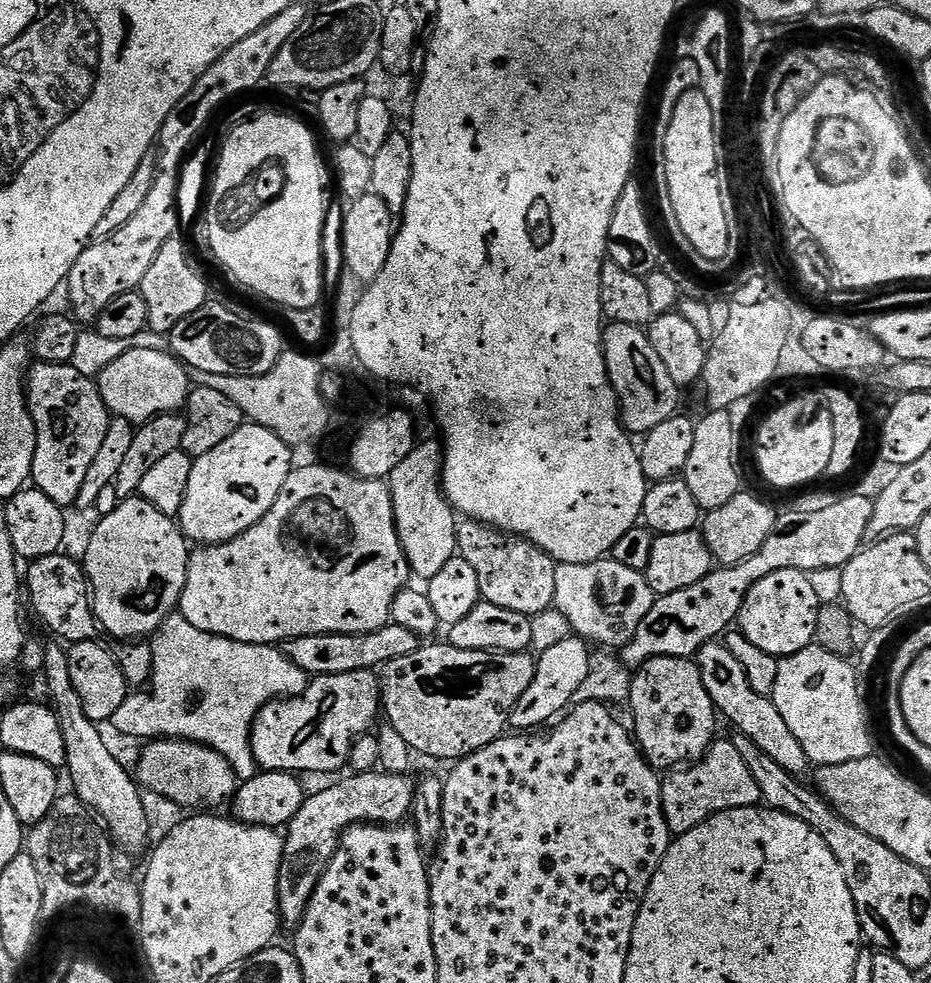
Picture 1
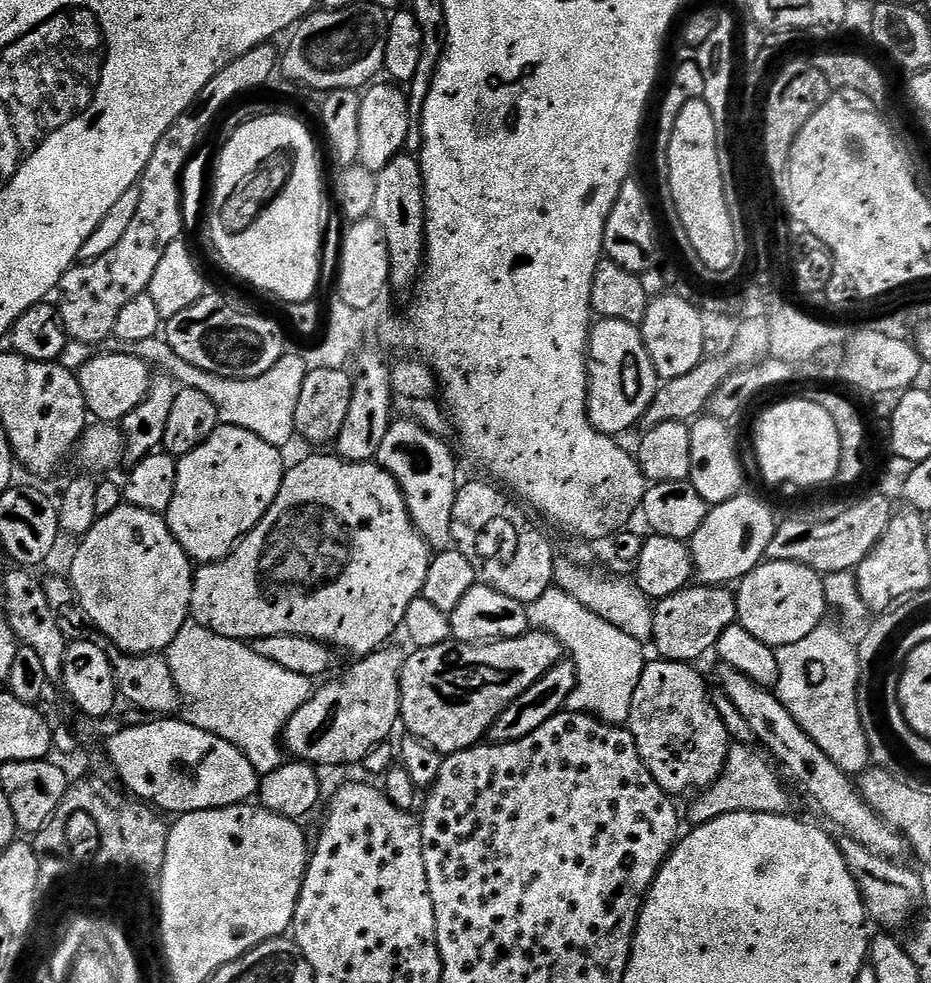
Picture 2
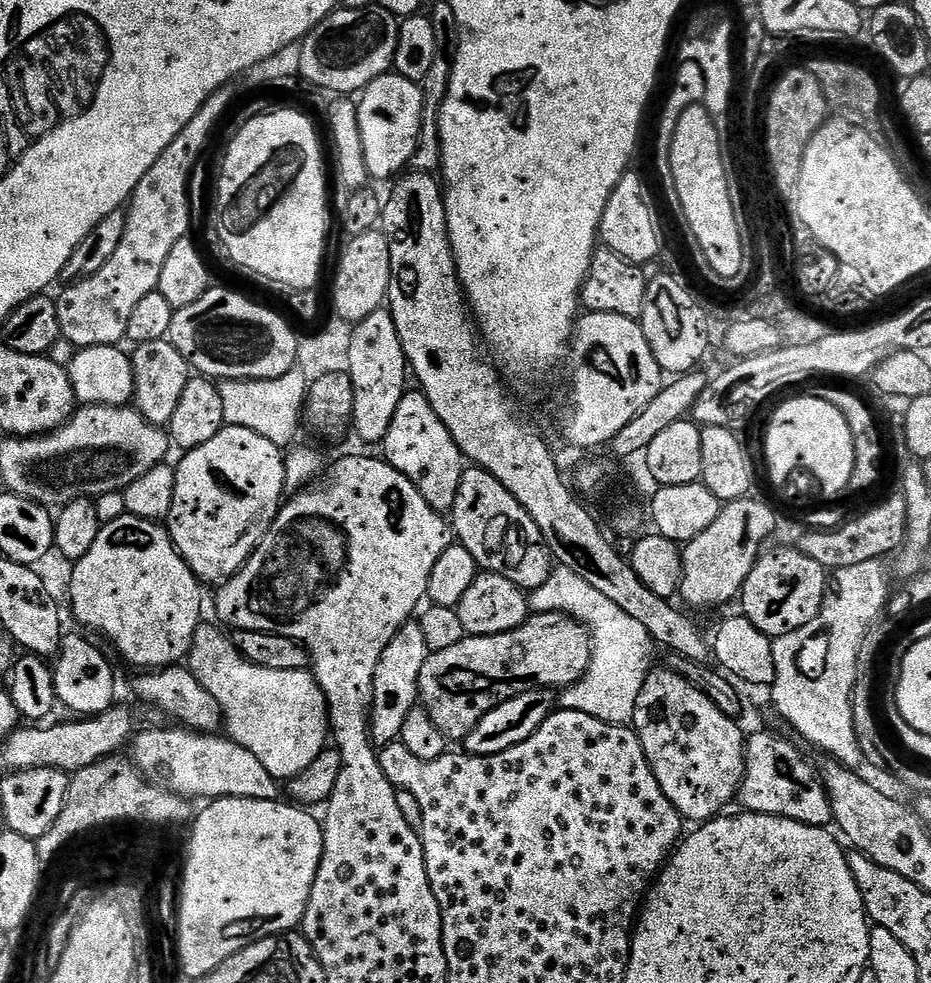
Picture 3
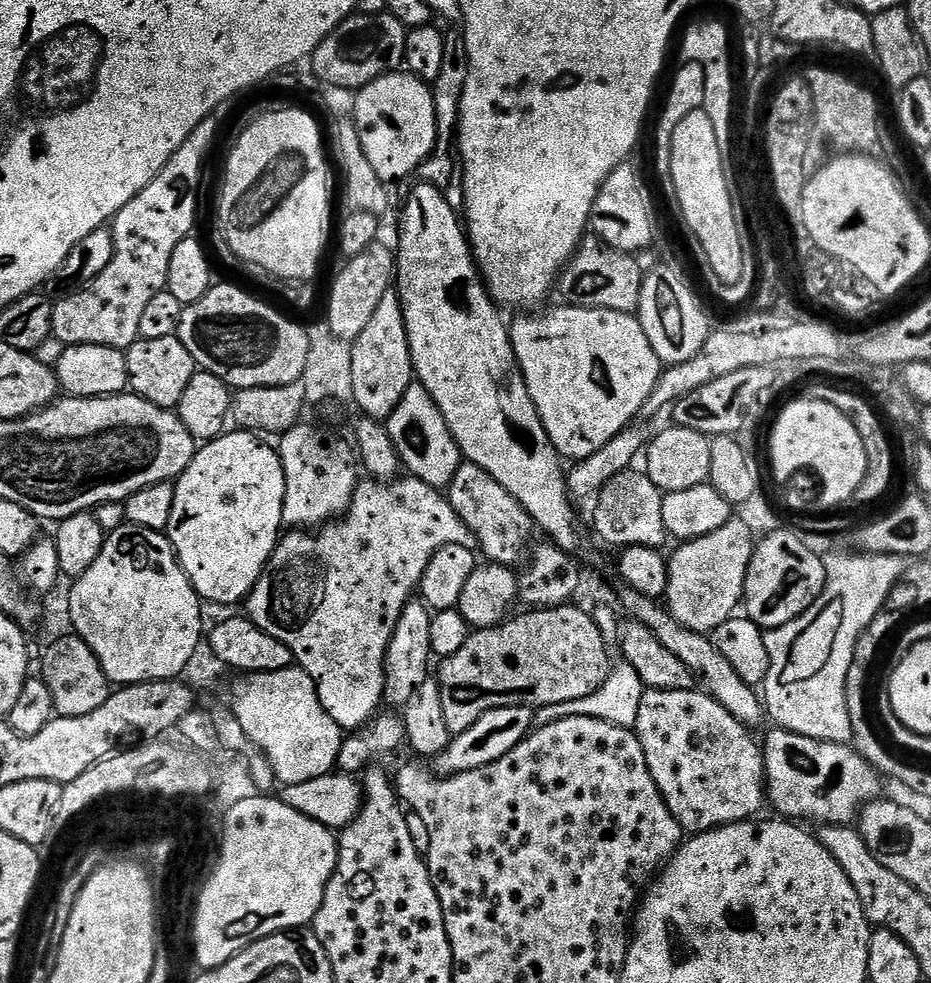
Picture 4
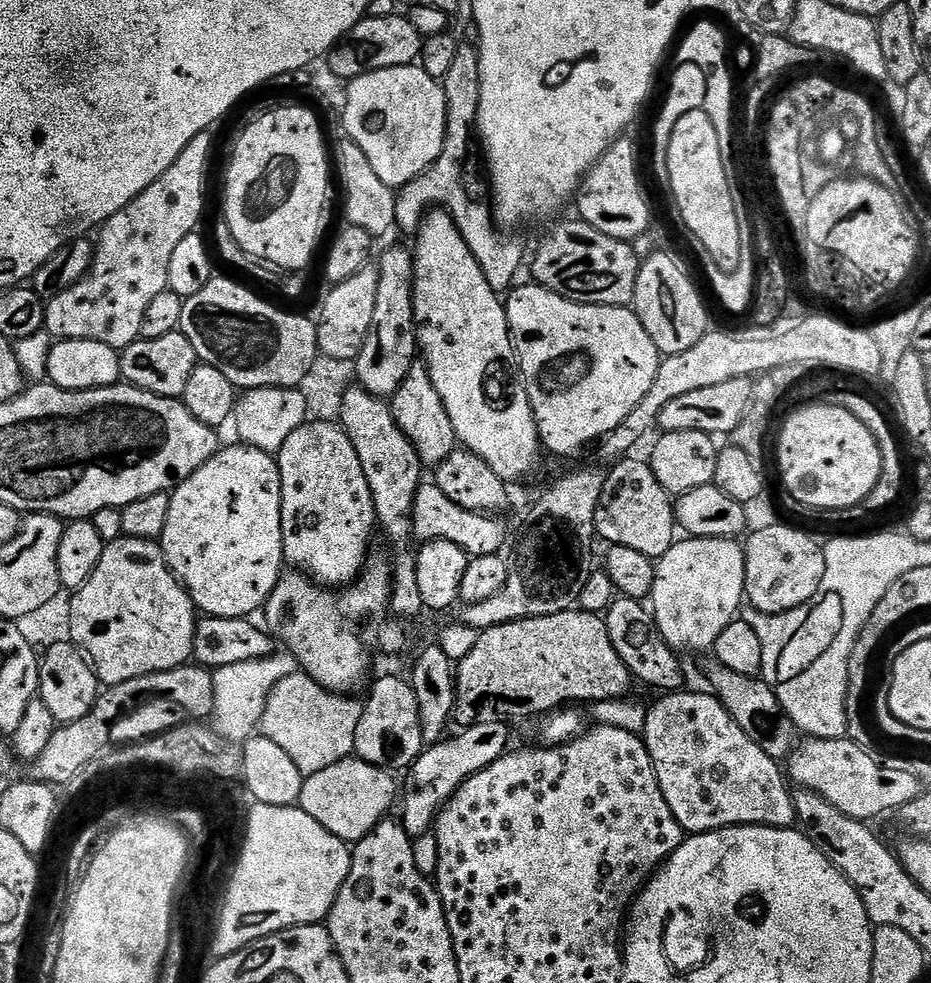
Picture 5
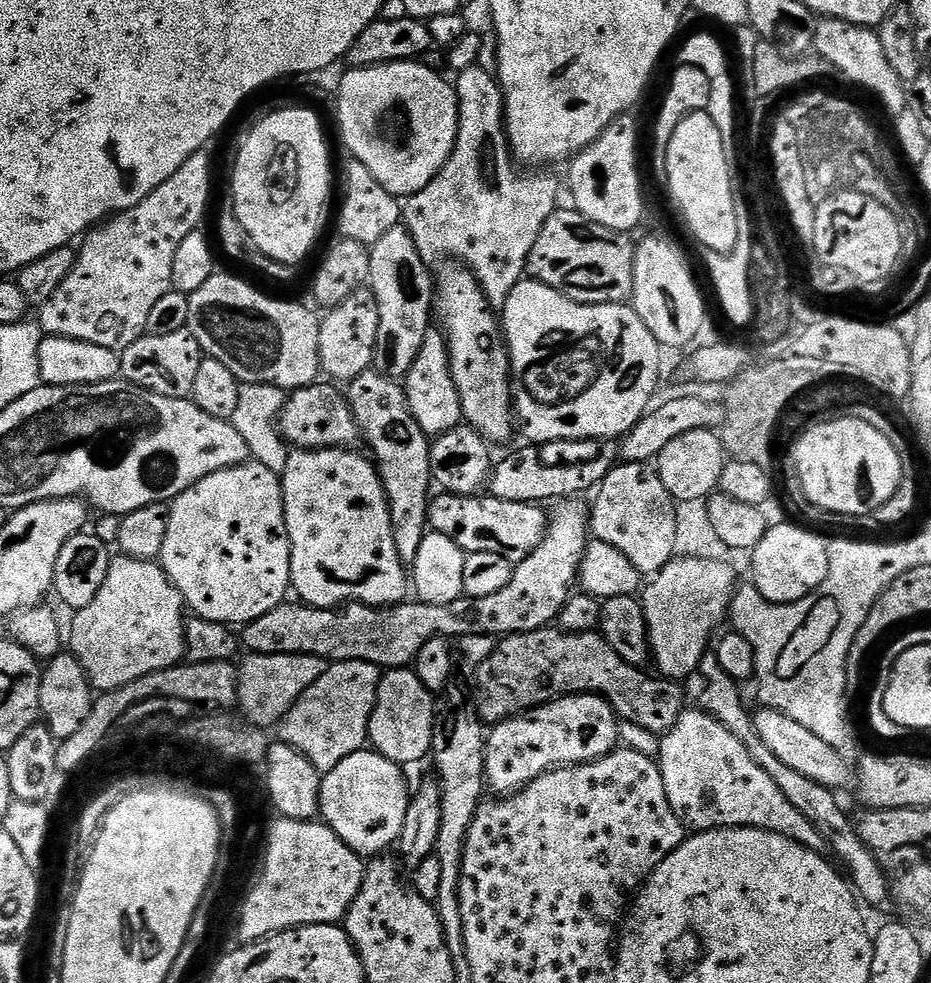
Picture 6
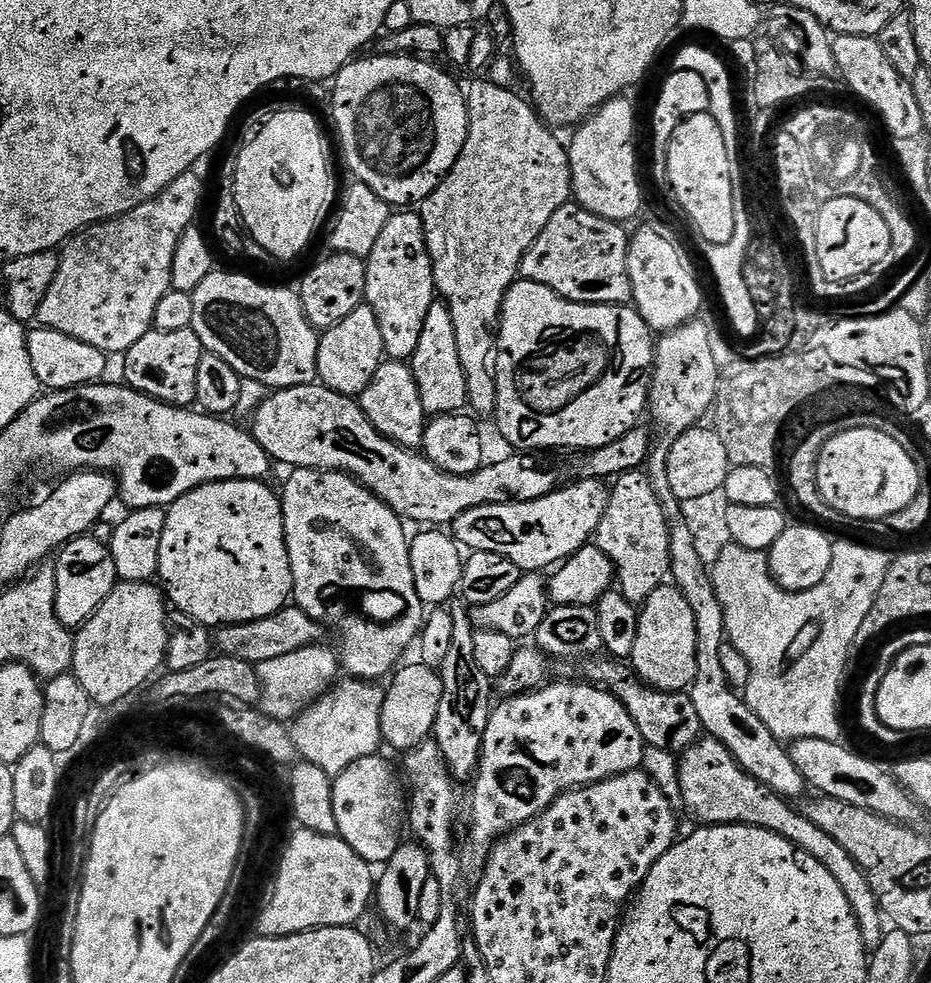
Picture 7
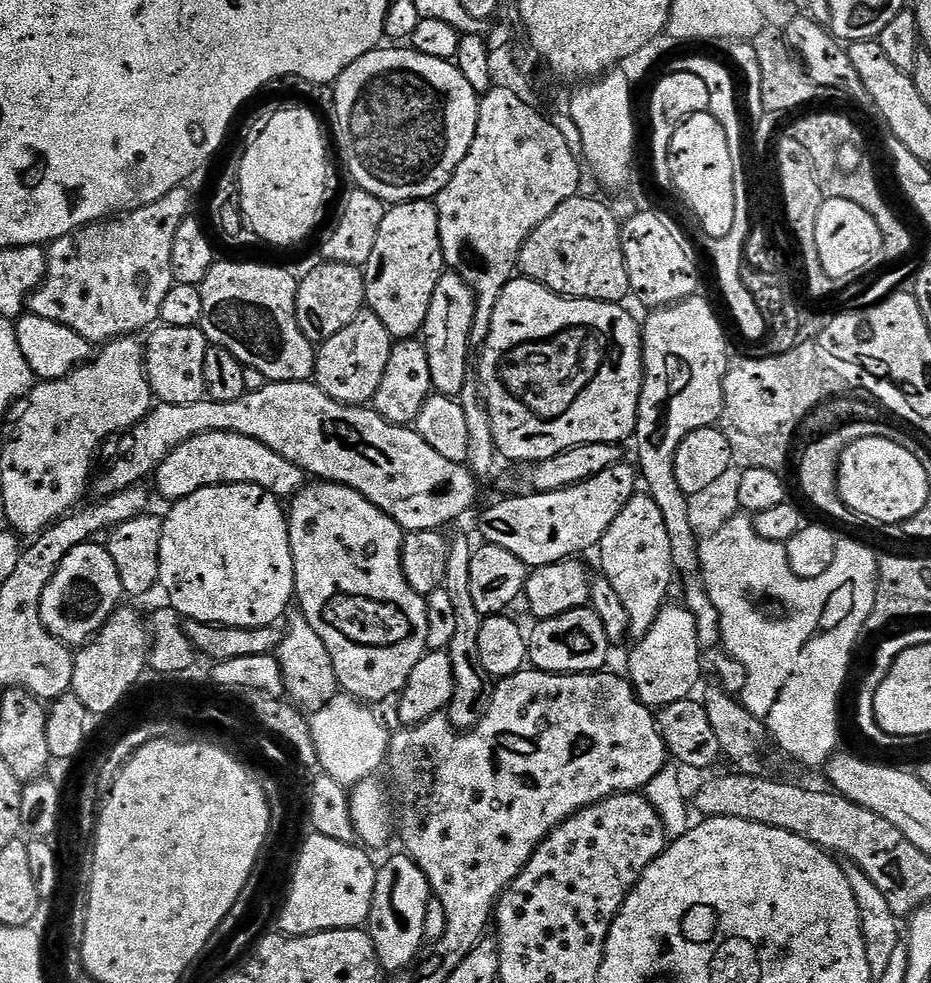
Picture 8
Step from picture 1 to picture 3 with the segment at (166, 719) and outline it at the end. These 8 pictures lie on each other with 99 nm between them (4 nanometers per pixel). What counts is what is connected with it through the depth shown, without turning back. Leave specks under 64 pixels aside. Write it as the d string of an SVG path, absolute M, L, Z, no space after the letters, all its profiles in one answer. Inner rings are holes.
M201 623L194 634L192 649L186 657L186 667L214 696L223 716L222 728L229 740L250 750L251 754L266 766L273 778L279 782L293 780L302 774L326 750L330 740L330 721L328 719L328 700L318 686L315 675L308 670L266 670L266 666L254 666L237 650L235 643L219 632L215 623Z

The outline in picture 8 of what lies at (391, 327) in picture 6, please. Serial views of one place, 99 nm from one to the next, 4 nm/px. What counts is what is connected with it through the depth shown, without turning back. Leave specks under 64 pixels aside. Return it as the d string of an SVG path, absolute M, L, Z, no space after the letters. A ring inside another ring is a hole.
M406 200L393 203L384 213L382 226L378 226L378 238L374 241L374 250L362 267L364 269L364 299L367 307L374 314L378 314L378 318L382 318L382 326L386 326L386 330L392 335L393 341L411 340L419 337L424 331L426 314L430 311L430 298L434 298L434 286L438 286L438 278L446 271L444 255L442 254L442 242L438 234L438 210L435 203L432 200Z

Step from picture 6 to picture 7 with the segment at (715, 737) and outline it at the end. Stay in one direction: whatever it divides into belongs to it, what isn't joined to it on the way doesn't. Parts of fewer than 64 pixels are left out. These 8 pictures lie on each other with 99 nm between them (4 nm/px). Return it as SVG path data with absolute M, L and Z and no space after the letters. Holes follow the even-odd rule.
M701 738L684 749L679 757L680 790L682 801L688 812L701 825L713 824L749 824L755 828L765 828L782 838L786 838L800 851L818 858L830 874L834 874L834 882L842 886L842 894L846 894L846 902L850 902L850 910L854 910L854 918L858 922L858 930L862 934L865 949L875 950L882 942L886 931L886 917L880 908L880 898L874 886L870 886L867 872L860 867L855 858L826 830L814 826L803 811L791 808L789 801L777 792L772 792L762 782L758 782L722 746L722 742L711 738Z

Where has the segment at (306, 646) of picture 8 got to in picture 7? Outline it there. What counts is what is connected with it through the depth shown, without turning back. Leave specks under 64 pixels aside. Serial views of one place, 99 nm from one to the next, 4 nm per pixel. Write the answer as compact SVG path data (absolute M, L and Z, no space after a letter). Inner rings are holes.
M313 646L294 650L283 658L274 658L271 662L255 665L256 676L260 680L260 698L258 707L270 718L285 722L295 721L316 700L323 698L328 689L337 683L342 672L342 664L330 649L325 646Z

